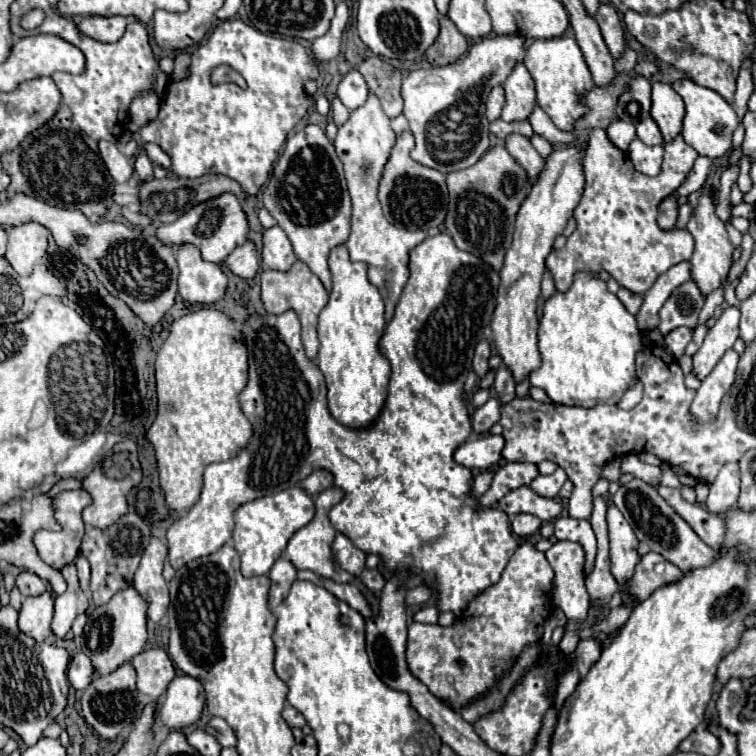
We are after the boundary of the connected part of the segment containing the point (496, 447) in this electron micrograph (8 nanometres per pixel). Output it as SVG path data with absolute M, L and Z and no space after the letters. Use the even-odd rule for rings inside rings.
M480 436L470 438L454 452L454 460L466 468L488 470L490 466L500 462L500 452L504 448L502 436Z

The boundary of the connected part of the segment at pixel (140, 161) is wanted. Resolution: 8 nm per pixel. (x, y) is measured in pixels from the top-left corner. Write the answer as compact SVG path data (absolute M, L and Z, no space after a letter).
M144 148L136 154L136 158L134 158L134 168L136 168L140 180L152 180L152 178L154 178L154 176L152 176L152 162L150 162L150 158L148 158L148 154L146 154Z

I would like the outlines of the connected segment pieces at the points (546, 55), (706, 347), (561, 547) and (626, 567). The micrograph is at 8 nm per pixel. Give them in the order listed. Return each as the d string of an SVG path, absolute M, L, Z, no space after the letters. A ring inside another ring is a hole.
M568 36L550 38L550 40L534 40L526 50L524 64L536 82L538 106L550 116L556 128L572 130L572 124L576 124L576 120L580 120L580 116L588 112L588 108L580 104L580 96L584 96L584 92L590 92L594 88L592 74L588 72L588 64L576 40Z
M728 306L714 324L714 328L708 330L704 344L692 358L694 360L692 372L696 374L698 380L704 380L704 376L708 376L708 372L712 372L712 368L718 364L720 356L724 356L724 352L734 346L738 338L738 320L740 310Z
M566 540L556 542L546 550L546 558L556 572L552 590L554 606L560 608L568 620L584 622L590 610L590 600L584 586L582 546Z
M616 506L608 508L608 538L610 538L610 572L614 580L624 584L628 576L632 576L632 568L636 568L636 560L640 560L636 548L638 538L626 518L620 514Z

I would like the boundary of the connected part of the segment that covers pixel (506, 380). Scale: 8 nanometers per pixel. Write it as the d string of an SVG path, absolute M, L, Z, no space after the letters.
M500 366L496 372L496 380L494 380L492 390L494 390L494 396L500 400L502 406L514 398L514 388L516 388L516 384L512 380L512 374L508 372L506 366Z

